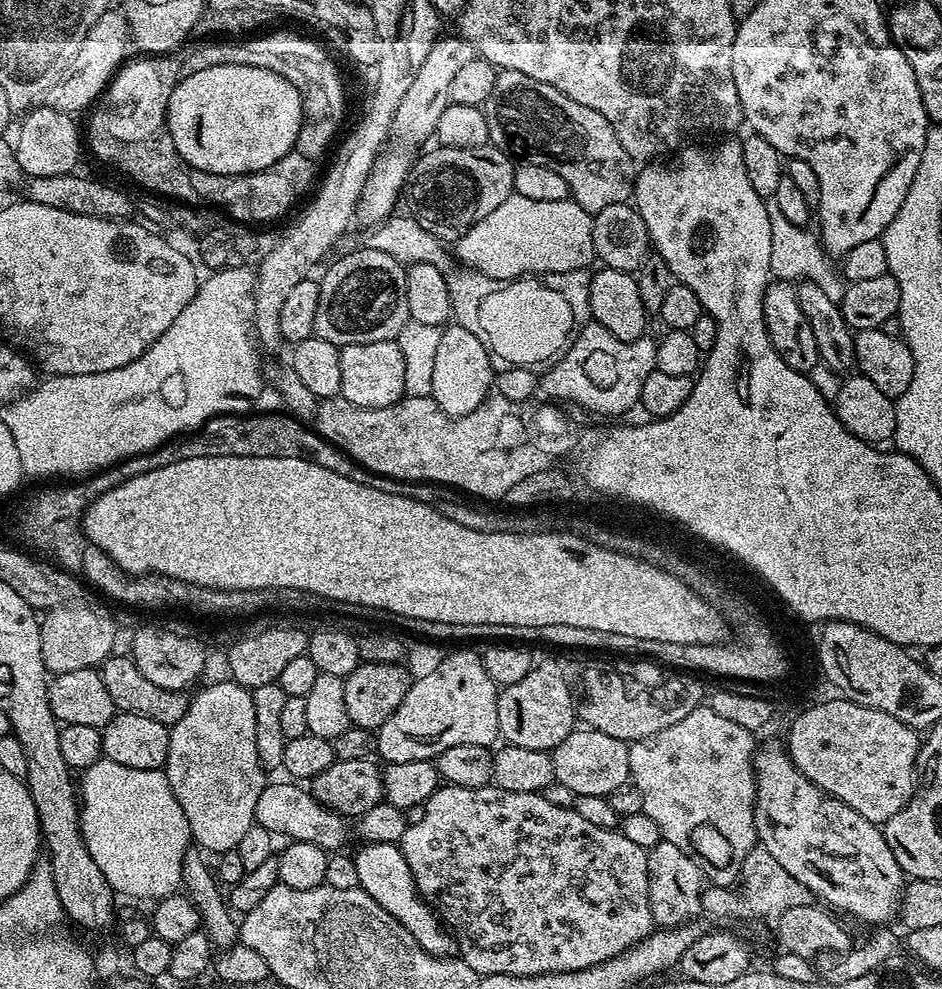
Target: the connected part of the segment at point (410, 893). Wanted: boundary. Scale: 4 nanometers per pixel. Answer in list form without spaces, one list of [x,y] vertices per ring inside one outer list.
[[[371,842],[363,846],[365,848],[354,856],[360,879],[359,887],[386,911],[394,914],[394,918],[398,918],[398,922],[402,922],[402,926],[406,926],[414,934],[414,938],[418,938],[418,942],[427,952],[435,956],[452,956],[457,951],[456,941],[453,940],[452,933],[441,925],[436,913],[420,899],[420,894],[416,891],[416,879],[412,877],[410,866],[399,847]]]

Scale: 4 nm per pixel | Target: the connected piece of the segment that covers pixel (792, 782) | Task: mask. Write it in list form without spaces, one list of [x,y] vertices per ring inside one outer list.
[[[761,747],[754,767],[757,841],[774,854],[786,874],[794,874],[829,909],[857,916],[871,926],[887,925],[887,920],[897,915],[906,875],[890,846],[886,846],[883,831],[862,818],[858,810],[810,782],[806,774],[796,769],[796,763],[783,747]]]

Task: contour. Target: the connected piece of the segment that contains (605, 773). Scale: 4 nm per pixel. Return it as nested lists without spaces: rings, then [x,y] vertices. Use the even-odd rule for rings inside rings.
[[[573,730],[557,748],[553,748],[555,783],[566,786],[578,796],[611,797],[630,780],[630,758],[628,744],[614,738],[610,734],[593,732],[591,730]]]

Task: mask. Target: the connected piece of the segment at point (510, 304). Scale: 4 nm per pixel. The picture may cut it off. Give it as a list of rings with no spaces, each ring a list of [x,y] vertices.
[[[550,274],[541,275],[539,278],[517,278],[514,280],[514,286],[512,288],[506,288],[506,291],[499,292],[496,296],[492,296],[492,300],[488,300],[488,304],[484,304],[484,324],[487,324],[488,332],[491,332],[493,344],[496,346],[496,351],[503,353],[509,360],[522,360],[524,363],[527,360],[533,360],[535,365],[548,361],[549,353],[553,353],[556,348],[560,347],[560,344],[564,345],[564,340],[571,340],[570,338],[564,338],[566,332],[568,332],[568,326],[570,326],[570,320],[568,320],[568,308],[566,304],[552,292],[558,290],[558,286],[550,286]]]

